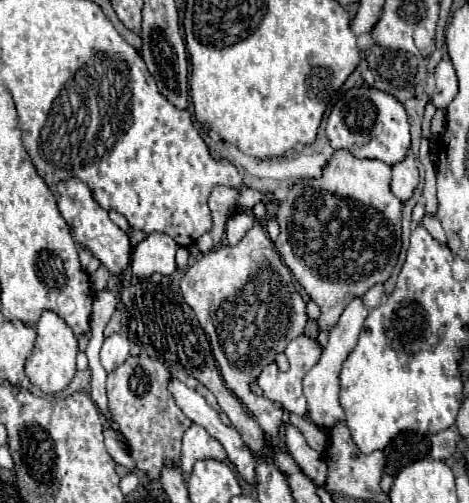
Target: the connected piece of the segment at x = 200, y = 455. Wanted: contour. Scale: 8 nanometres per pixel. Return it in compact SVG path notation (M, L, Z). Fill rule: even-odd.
M191 424L191 428L183 434L183 472L185 476L191 474L191 468L197 460L205 460L205 458L223 462L225 450L215 438L207 434L205 428Z

